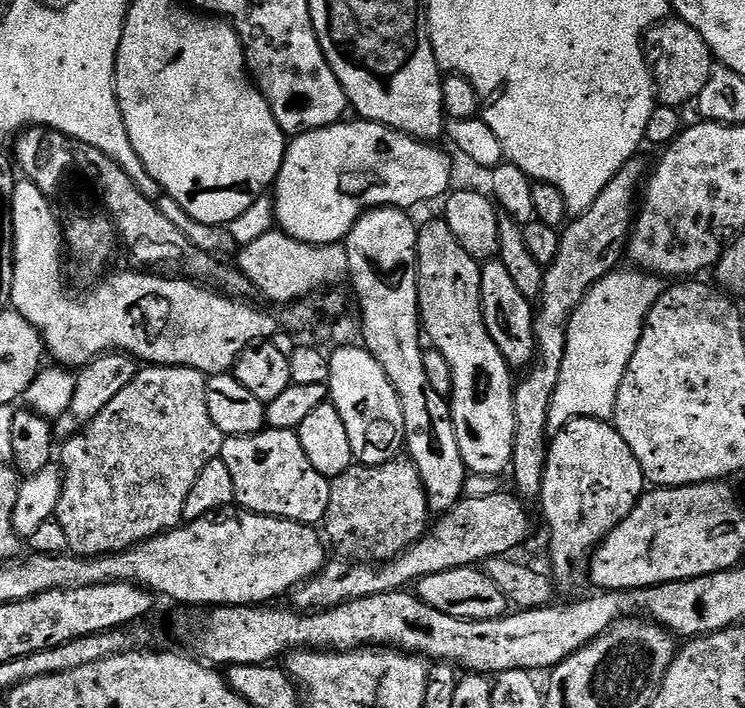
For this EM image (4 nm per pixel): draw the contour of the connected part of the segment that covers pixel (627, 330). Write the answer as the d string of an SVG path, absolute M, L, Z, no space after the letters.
M617 270L608 273L598 281L579 307L572 315L572 320L566 329L564 341L564 357L558 374L558 386L552 395L550 402L550 414L548 415L549 429L559 430L578 418L590 417L592 420L611 421L616 415L616 399L618 398L618 386L622 386L622 378L630 366L630 358L640 341L640 335L644 332L644 319L649 310L656 304L662 291L661 281L657 277L643 271L631 270L623 272Z

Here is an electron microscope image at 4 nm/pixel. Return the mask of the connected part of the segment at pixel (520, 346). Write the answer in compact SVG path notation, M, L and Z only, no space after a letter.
M493 258L480 270L480 305L484 311L484 325L490 338L504 355L509 369L524 370L533 363L532 355L537 355L536 318L533 301L522 298L518 286L510 278L506 266L498 258Z

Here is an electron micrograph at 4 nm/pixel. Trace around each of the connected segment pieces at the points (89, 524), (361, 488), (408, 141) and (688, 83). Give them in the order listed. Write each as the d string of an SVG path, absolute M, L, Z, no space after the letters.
M144 366L139 369L130 382L116 395L110 398L110 402L87 424L77 436L71 436L68 440L63 441L61 450L58 452L58 460L62 465L62 479L64 489L59 492L54 500L54 518L62 526L66 533L66 542L68 543L68 552L91 558L93 556L111 556L114 552L127 552L136 544L148 540L151 536L159 536L162 532L167 532L169 528L180 527L184 520L184 507L186 498L190 498L190 490L194 490L194 482L198 482L198 474L206 467L206 462L219 457L222 446L226 439L222 430L214 426L214 418L210 418L210 410L206 410L206 386L208 385L208 376L203 372L193 368L169 368L167 366Z
M410 458L353 466L335 477L331 486L330 506L324 515L322 528L331 551L333 548L337 557L353 562L393 560L411 544L421 540L430 527L428 495L418 466Z
M350 120L332 124L329 128L302 132L291 137L290 143L285 147L282 170L274 185L274 196L276 192L279 231L290 238L307 244L338 244L347 241L350 230L361 216L373 208L412 210L415 204L424 204L427 200L439 201L453 187L452 157L447 151L444 153L442 149L436 148L440 146L415 140L413 136L395 132L394 129L372 120Z
M669 18L663 24L656 24L649 32L644 33L644 55L652 70L652 79L656 82L658 100L664 106L691 105L698 94L702 94L702 86L706 86L706 78L710 78L714 67L714 57L708 51L706 42L691 28L688 23L679 18Z

